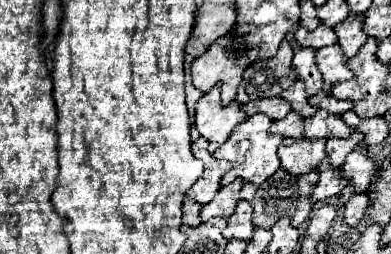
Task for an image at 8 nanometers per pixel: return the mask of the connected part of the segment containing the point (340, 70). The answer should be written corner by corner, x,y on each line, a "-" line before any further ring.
338,44
316,50
316,62
326,84
344,82
354,76
350,68
346,68
346,56
342,56
342,48
338,48

